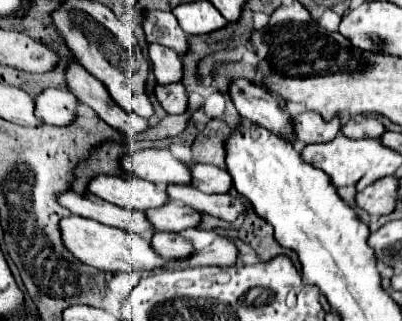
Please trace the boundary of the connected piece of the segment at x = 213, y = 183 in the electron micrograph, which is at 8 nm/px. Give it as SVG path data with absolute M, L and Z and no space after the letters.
M195 163L189 169L193 175L193 187L203 193L229 193L233 187L231 175L225 169L203 163Z

